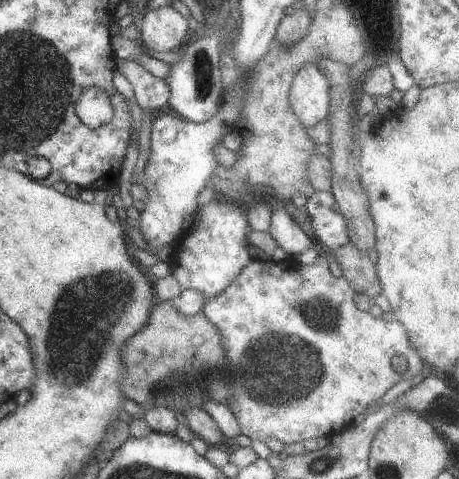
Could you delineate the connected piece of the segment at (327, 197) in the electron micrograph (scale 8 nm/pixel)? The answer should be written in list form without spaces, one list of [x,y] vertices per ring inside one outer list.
[[[314,191],[302,203],[312,220],[312,230],[319,242],[331,252],[349,242],[345,216],[337,209],[331,191]]]

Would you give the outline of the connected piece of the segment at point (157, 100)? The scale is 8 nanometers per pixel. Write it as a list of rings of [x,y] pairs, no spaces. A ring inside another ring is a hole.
[[[116,57],[117,68],[130,81],[136,102],[143,112],[156,116],[166,109],[169,88],[164,79],[154,77],[138,63]]]

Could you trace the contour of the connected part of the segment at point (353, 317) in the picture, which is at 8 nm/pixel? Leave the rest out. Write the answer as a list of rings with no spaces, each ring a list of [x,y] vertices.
[[[320,256],[315,264],[304,265],[292,258],[284,261],[269,261],[262,259],[251,259],[248,265],[241,270],[241,273],[233,278],[230,286],[222,292],[208,299],[201,310],[206,318],[219,328],[221,341],[225,348],[226,356],[231,362],[231,396],[226,400],[228,408],[234,413],[242,434],[251,440],[265,441],[267,438],[278,438],[280,442],[290,444],[302,442],[308,438],[320,438],[325,436],[331,438],[346,427],[355,423],[366,414],[369,405],[381,398],[385,392],[401,380],[410,380],[416,374],[422,372],[424,364],[420,360],[418,353],[410,344],[409,336],[405,326],[402,326],[396,319],[384,320],[374,318],[368,311],[361,311],[354,302],[354,292],[351,284],[342,277],[332,275],[328,269],[331,257]]]

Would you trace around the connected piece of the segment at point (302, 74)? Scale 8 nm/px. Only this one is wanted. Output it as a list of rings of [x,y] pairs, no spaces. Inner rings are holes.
[[[312,63],[297,70],[288,91],[290,106],[298,120],[310,128],[329,114],[329,82]]]

